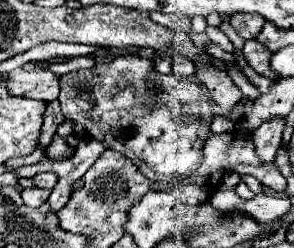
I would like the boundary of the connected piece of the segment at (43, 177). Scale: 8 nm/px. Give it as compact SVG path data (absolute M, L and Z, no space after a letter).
M37 173L31 177L31 181L39 189L53 189L57 183L57 175L55 173Z

